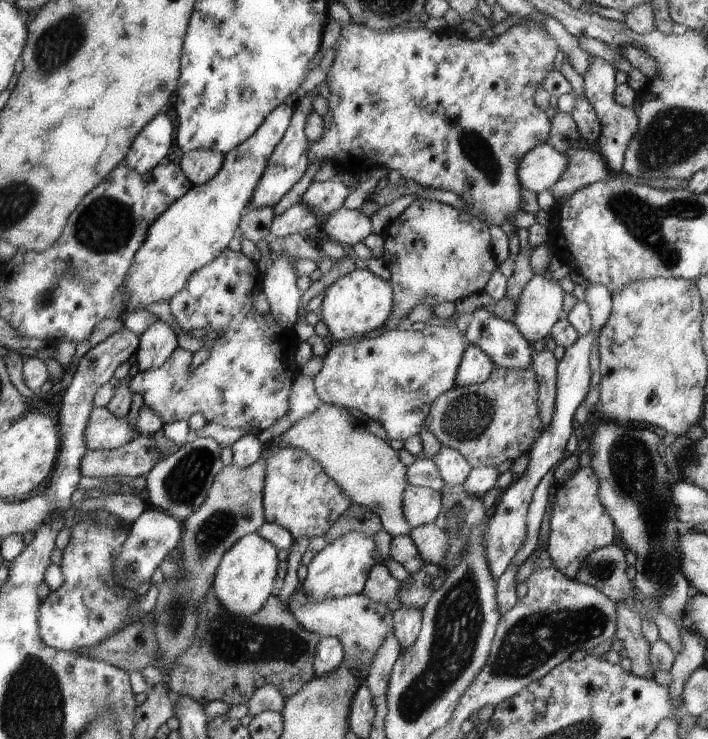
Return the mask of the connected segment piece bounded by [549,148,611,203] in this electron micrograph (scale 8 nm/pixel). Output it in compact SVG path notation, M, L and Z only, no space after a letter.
M576 149L568 154L568 158L566 172L554 187L549 188L558 203L571 197L578 189L604 180L611 174L603 156L592 150Z

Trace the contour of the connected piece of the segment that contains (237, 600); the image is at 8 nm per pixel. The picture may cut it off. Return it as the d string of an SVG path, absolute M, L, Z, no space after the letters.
M256 533L243 536L234 547L231 547L222 558L211 592L218 597L220 604L234 616L250 618L260 611L266 598L274 590L278 574L278 549Z

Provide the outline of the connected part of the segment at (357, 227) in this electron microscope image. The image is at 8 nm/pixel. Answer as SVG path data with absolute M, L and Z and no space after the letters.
M344 205L331 212L319 227L325 239L352 247L372 232L368 216L360 210L347 209Z

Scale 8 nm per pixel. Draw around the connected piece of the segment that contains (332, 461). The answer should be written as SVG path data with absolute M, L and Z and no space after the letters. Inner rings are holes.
M322 403L310 416L300 419L274 443L265 446L265 450L288 445L304 449L319 461L354 504L377 513L390 536L410 534L412 526L408 524L406 513L402 510L403 492L407 488L406 466L400 462L396 449L390 448L383 439L372 436L364 426L358 426L344 408Z

